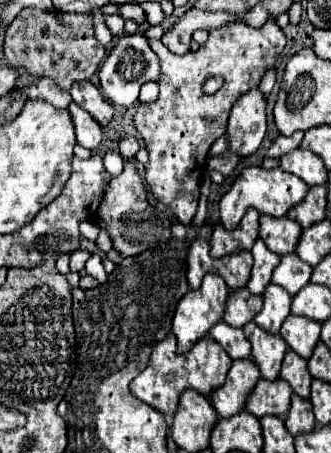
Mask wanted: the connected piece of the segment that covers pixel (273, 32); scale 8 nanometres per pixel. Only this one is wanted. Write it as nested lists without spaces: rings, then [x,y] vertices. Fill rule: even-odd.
[[[234,22],[234,26],[224,26],[222,30],[212,30],[206,44],[200,46],[196,52],[188,52],[184,56],[170,54],[166,46],[162,46],[160,40],[150,40],[150,48],[160,58],[160,78],[156,80],[160,86],[160,94],[154,104],[140,104],[138,112],[134,114],[134,126],[140,132],[146,150],[150,154],[146,164],[146,184],[152,190],[152,196],[166,204],[172,210],[174,220],[188,226],[198,210],[198,198],[200,198],[200,178],[202,178],[202,166],[206,164],[206,154],[214,140],[218,140],[226,132],[228,114],[234,102],[250,88],[258,86],[268,66],[274,66],[276,58],[282,54],[286,46],[284,32],[276,26],[276,22],[266,22],[262,30],[250,30],[250,26],[242,26],[242,22]],[[208,76],[222,76],[224,86],[216,94],[208,96],[202,92],[202,84]]]

